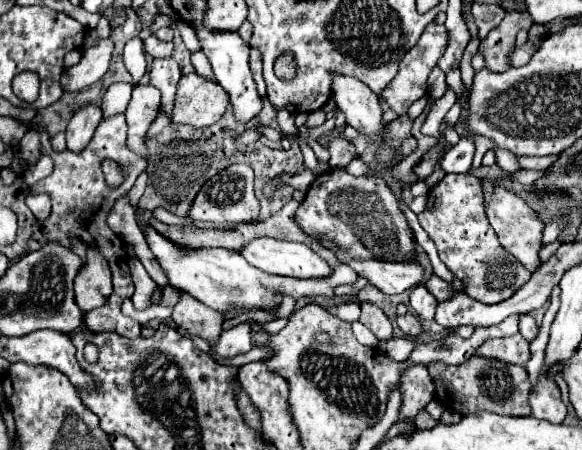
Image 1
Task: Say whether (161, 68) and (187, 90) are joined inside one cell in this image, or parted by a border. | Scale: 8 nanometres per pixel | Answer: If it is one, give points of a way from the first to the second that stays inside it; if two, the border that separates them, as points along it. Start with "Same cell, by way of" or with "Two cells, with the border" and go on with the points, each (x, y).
Two cells, with the border (170, 117), (172, 114), (173, 102), (175, 101), (177, 86), (179, 85), (180, 79), (183, 77), (183, 75)

